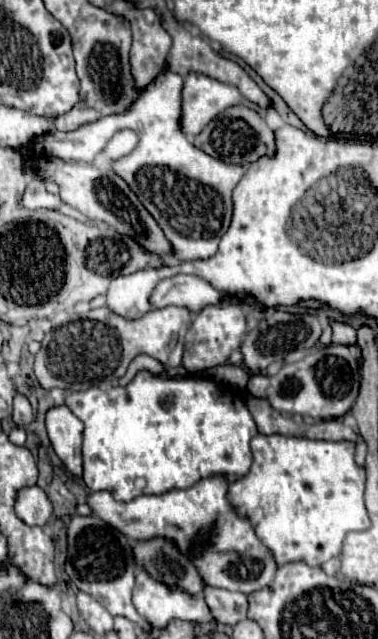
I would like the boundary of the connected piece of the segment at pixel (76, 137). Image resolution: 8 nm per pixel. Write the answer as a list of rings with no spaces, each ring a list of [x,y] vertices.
[[[166,70],[140,92],[136,104],[132,104],[128,112],[104,116],[72,132],[46,132],[32,140],[32,150],[40,156],[92,162],[112,134],[124,128],[134,130],[138,134],[138,144],[128,156],[114,162],[114,172],[132,188],[144,208],[160,224],[174,246],[174,254],[180,260],[200,260],[216,254],[218,242],[230,226],[232,190],[240,182],[244,168],[220,162],[188,142],[180,130],[182,86],[184,78]]]

